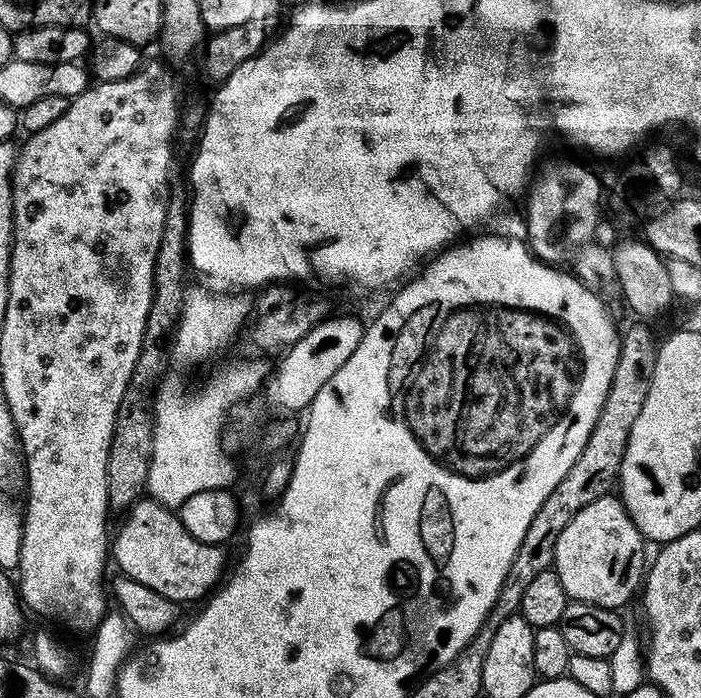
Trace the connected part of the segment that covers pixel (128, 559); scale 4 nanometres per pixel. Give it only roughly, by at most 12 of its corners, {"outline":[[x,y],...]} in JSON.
{"outline":[[141,498],[110,542],[118,569],[168,601],[199,603],[226,551]]}

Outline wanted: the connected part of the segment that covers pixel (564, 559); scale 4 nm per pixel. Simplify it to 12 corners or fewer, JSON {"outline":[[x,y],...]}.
{"outline":[[619,495],[578,510],[554,571],[569,601],[620,610],[646,575]]}

